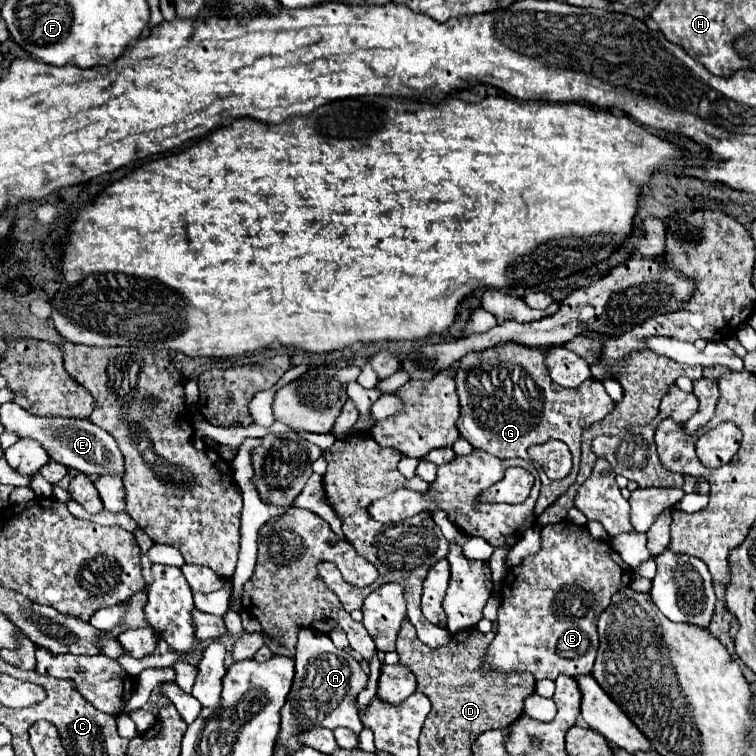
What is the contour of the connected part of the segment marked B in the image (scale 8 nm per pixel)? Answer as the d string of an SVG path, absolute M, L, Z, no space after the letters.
M572 522L544 526L540 552L530 558L524 558L520 566L510 568L502 582L500 590L502 602L498 608L498 634L486 650L482 662L484 674L506 676L530 672L536 680L542 678L556 680L560 674L566 676L590 674L600 644L596 622L600 614L608 608L608 602L612 602L612 596L628 588L630 580L632 568L618 556L618 552L612 550L610 544L594 540L588 534L586 526L576 526Z

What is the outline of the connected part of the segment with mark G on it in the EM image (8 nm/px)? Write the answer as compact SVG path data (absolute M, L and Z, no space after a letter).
M516 344L494 346L492 350L466 354L458 362L456 372L456 388L462 408L458 430L476 450L484 450L496 458L528 460L528 448L534 444L544 444L546 440L562 440L568 444L574 458L572 474L552 482L552 488L546 490L544 471L541 471L542 486L534 508L538 516L576 482L584 428L606 418L614 410L614 400L608 396L600 380L588 378L578 388L556 386L544 366L544 350L546 348L528 350L526 346Z

